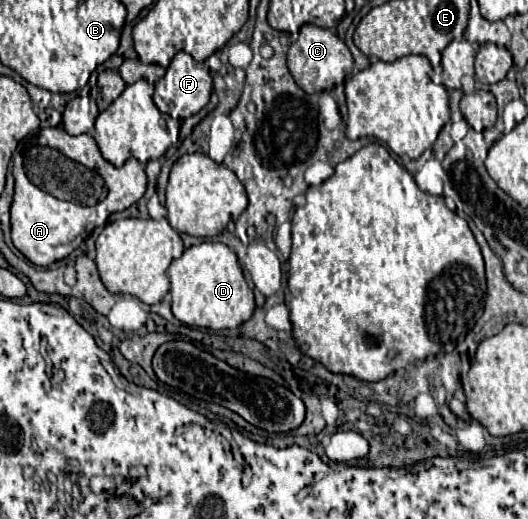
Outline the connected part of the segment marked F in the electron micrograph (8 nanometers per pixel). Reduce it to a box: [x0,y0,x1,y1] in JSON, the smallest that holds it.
[154,51,212,119]

